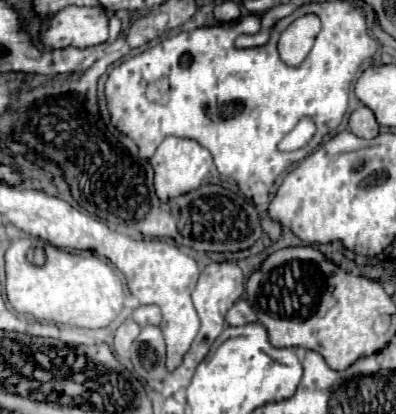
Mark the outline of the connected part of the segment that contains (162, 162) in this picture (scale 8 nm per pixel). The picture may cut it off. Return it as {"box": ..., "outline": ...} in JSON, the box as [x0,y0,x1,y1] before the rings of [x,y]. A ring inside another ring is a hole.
{"box":[148,136,212,202],"outline":[[[168,136],[158,146],[156,154],[148,160],[154,168],[154,188],[162,202],[166,202],[174,196],[180,196],[180,194],[188,194],[188,190],[200,188],[212,166],[212,154],[206,148],[202,148],[194,140],[184,140],[184,138],[176,138],[176,136]]]}

